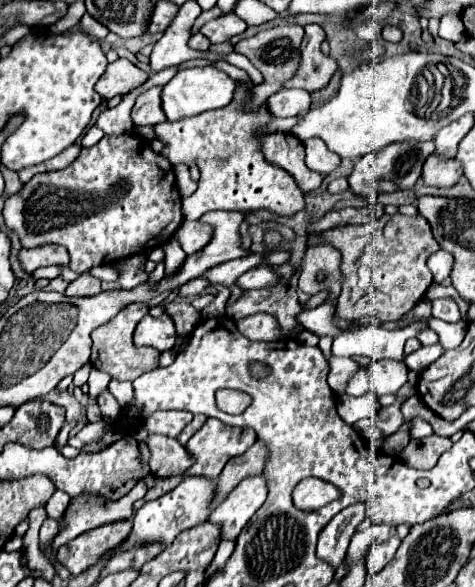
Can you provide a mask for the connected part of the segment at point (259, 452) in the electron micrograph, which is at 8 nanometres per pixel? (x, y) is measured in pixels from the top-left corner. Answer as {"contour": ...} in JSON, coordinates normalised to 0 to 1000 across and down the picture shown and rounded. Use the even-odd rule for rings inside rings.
{"contour":[[[539,751],[518,772],[488,779],[472,802],[463,806],[459,819],[455,819],[455,833],[451,833],[451,853],[446,864],[455,864],[455,857],[463,857],[467,850],[476,850],[476,843],[514,816],[514,813],[535,813],[547,809],[556,799],[556,785],[564,779],[564,768],[556,765],[556,758],[547,758],[547,751]]]}

